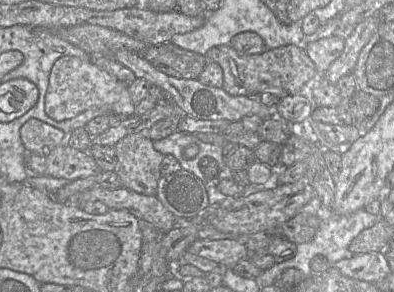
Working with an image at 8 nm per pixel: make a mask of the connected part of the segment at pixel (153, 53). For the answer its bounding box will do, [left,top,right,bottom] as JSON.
[141,42,209,79]

